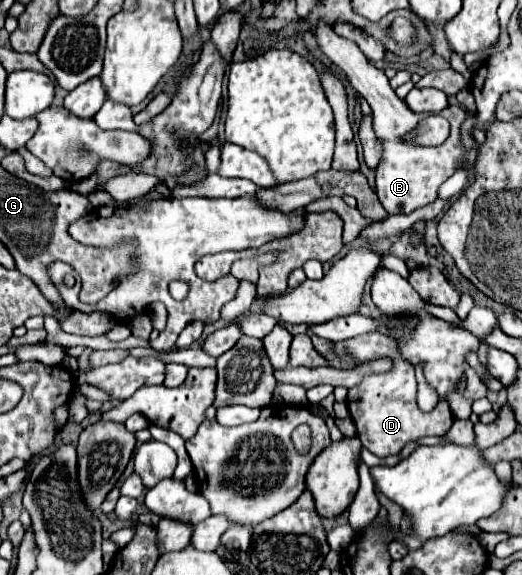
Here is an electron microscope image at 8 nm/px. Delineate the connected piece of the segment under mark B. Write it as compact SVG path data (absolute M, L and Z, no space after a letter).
M323 22L317 24L315 38L317 38L323 54L347 74L347 78L355 86L355 90L373 108L373 130L383 140L383 148L385 148L383 162L377 168L377 188L375 188L383 208L389 214L409 214L415 208L435 202L439 186L455 172L455 162L461 156L465 156L465 150L461 146L461 136L459 136L461 122L465 120L465 110L461 106L447 106L445 110L441 110L441 116L445 116L451 124L451 134L441 146L421 148L421 146L407 144L407 142L403 142L401 136L409 134L417 126L417 122L421 120L421 114L413 114L413 110L409 110L409 106L405 106L405 100L401 100L395 94L395 90L391 90L389 78L365 58L365 54L359 50L357 44L353 44L347 38L337 36L333 32L333 28Z

